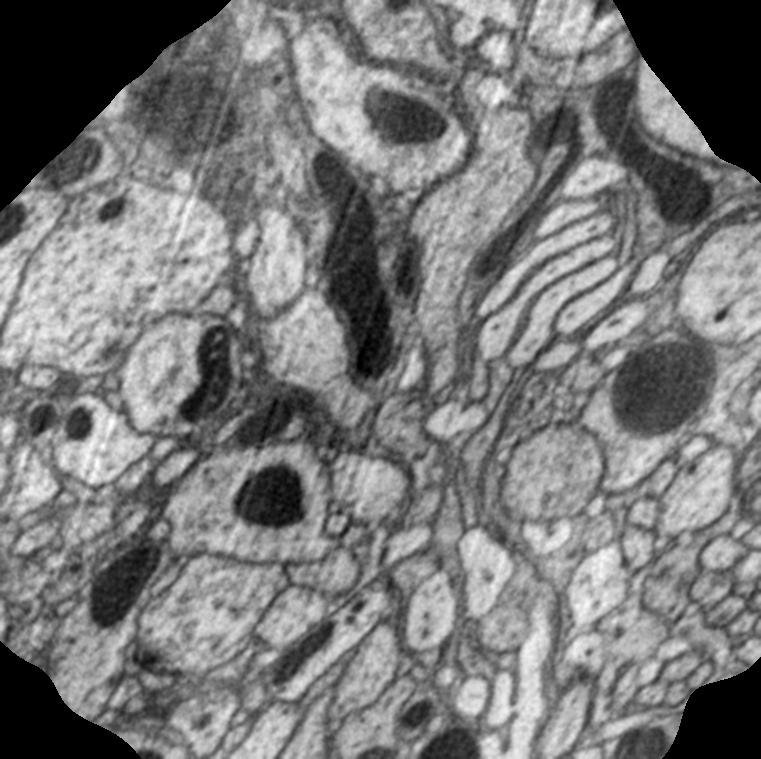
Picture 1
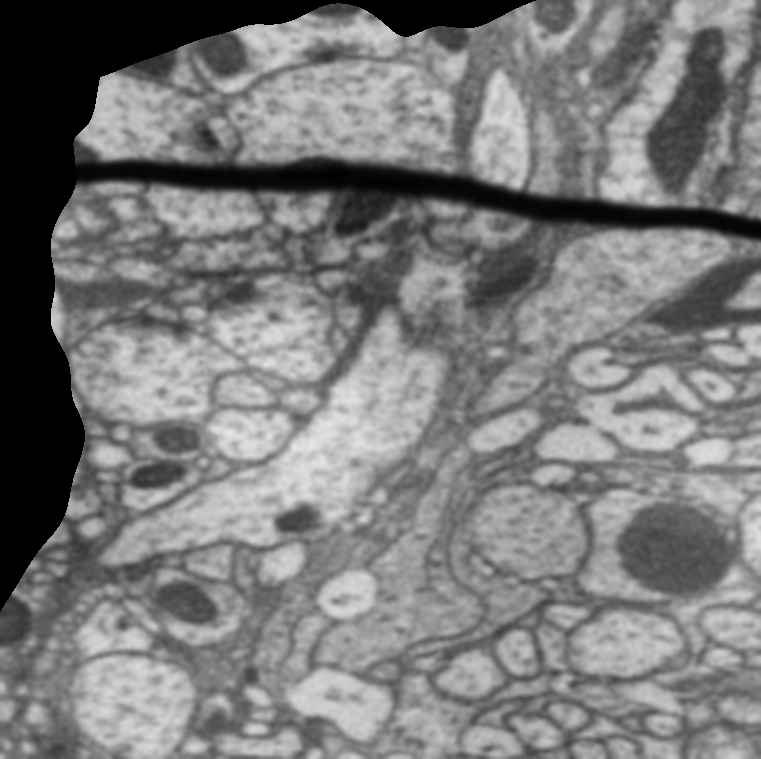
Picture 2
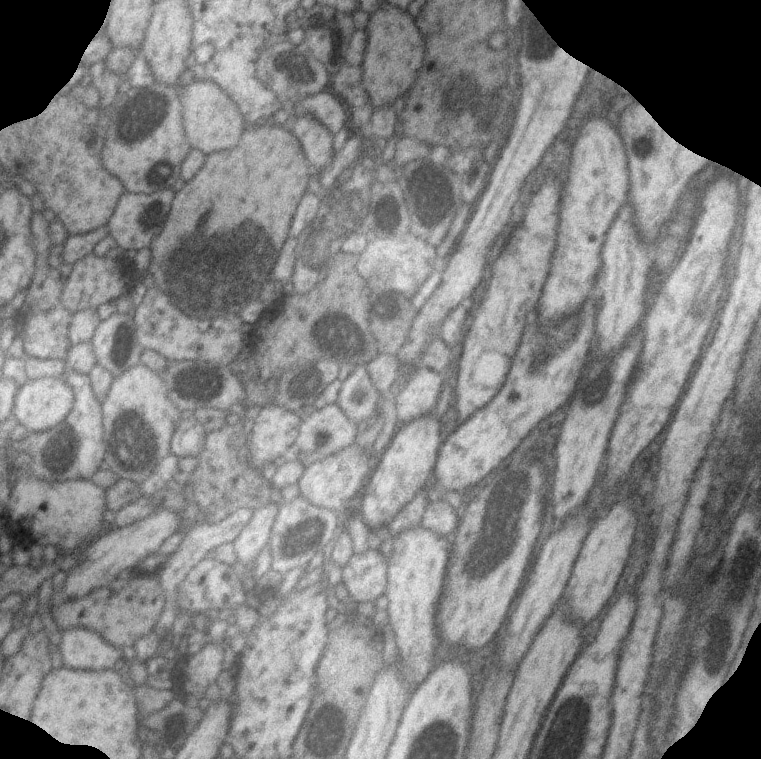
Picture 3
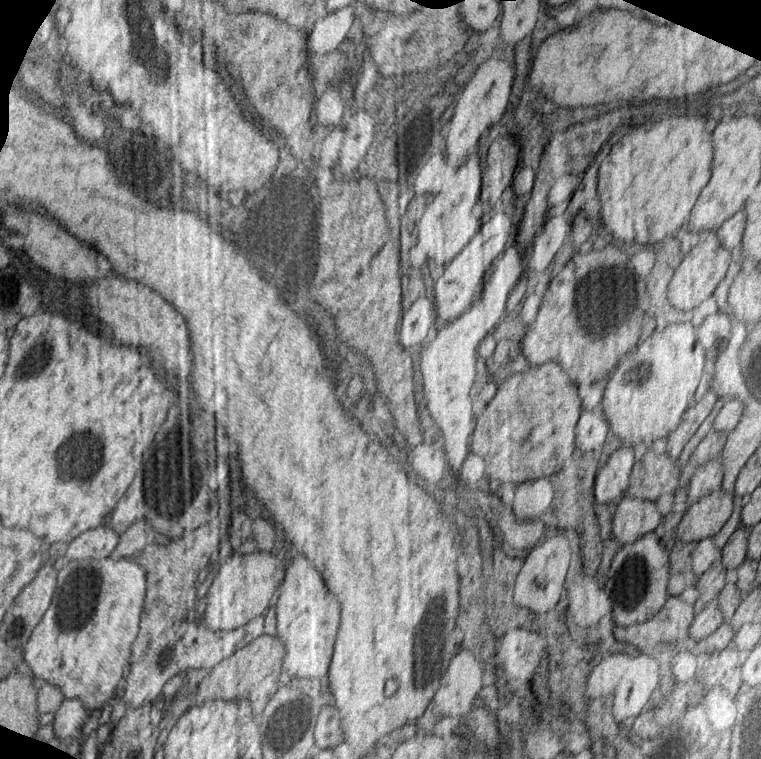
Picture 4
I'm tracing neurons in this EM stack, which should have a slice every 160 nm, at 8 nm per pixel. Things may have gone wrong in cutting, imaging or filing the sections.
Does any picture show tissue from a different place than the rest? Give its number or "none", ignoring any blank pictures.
3

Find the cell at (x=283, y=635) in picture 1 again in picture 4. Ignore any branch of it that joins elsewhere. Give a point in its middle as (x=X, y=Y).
(x=308, y=616)

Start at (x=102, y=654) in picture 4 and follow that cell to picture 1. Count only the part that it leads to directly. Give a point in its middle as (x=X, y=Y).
(x=94, y=443)

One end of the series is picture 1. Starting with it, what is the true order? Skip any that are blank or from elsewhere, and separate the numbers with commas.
1, 2, 4

